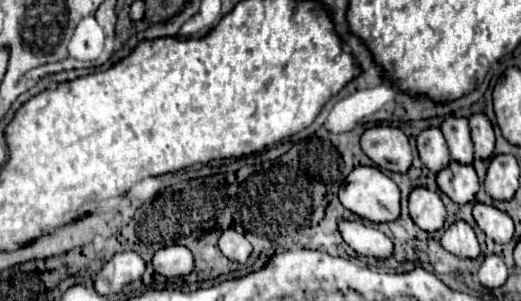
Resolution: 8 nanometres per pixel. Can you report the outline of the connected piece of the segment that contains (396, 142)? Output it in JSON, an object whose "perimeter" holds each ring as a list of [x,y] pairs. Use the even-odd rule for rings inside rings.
{"perimeter":[[[370,128],[364,132],[360,142],[368,158],[384,170],[406,172],[412,166],[410,142],[398,128]]]}

